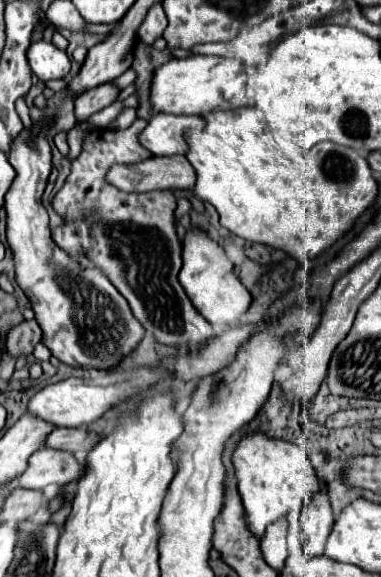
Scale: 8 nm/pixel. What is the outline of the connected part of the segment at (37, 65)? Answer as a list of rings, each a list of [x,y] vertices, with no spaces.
[[[45,39],[33,43],[27,57],[29,57],[29,65],[31,65],[33,73],[41,81],[63,79],[71,67],[67,53],[63,49],[59,49],[53,41],[45,41]]]

